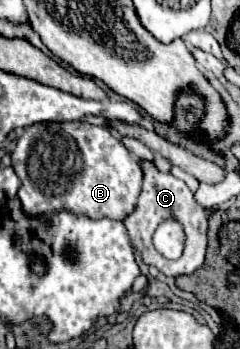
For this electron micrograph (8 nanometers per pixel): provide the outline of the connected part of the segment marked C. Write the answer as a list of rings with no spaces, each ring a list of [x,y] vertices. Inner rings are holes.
[[[140,159],[140,167],[142,167],[142,173],[144,173],[144,177],[142,177],[142,191],[138,195],[136,209],[124,219],[124,227],[128,231],[132,247],[140,253],[140,257],[142,257],[142,261],[146,265],[156,267],[164,275],[178,277],[178,275],[194,273],[204,263],[204,253],[206,253],[206,229],[208,229],[206,211],[196,203],[194,193],[186,187],[186,183],[180,181],[180,179],[176,179],[170,171],[168,173],[158,171],[158,167],[154,165],[154,161],[148,161],[148,159]],[[168,219],[178,221],[182,225],[182,229],[184,229],[184,235],[186,235],[184,253],[176,261],[170,261],[170,259],[162,257],[154,249],[154,243],[152,243],[152,235],[154,235],[156,227],[162,221],[168,221]]]

